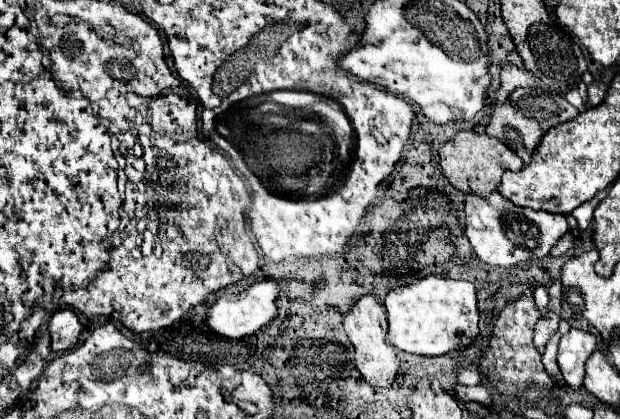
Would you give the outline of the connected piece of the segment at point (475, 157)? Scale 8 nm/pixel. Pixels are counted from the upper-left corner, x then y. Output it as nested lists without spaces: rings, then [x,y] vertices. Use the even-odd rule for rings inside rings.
[[[461,130],[455,138],[441,144],[439,158],[443,174],[457,190],[465,194],[477,194],[481,198],[487,198],[491,192],[497,190],[503,172],[519,172],[523,168],[521,158],[517,158],[501,140],[487,134],[477,134],[473,130]]]

